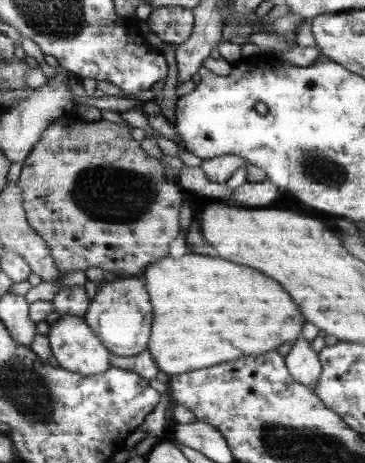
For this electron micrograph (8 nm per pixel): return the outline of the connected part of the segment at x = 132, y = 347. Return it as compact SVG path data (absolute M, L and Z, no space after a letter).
M130 274L114 275L100 285L84 319L93 328L95 335L109 348L111 356L135 357L149 350L147 340L151 334L151 314L153 305L145 279Z

